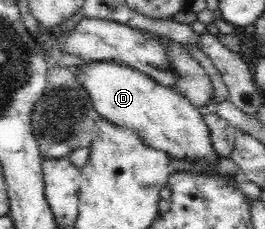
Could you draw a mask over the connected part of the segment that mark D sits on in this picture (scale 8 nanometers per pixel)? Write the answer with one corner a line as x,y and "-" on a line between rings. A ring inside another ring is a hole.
84,60
72,71
79,84
86,88
93,108
100,116
121,128
135,131
148,147
163,151
170,160
217,160
218,153
213,148
203,116
177,90
165,88
133,67
115,62

